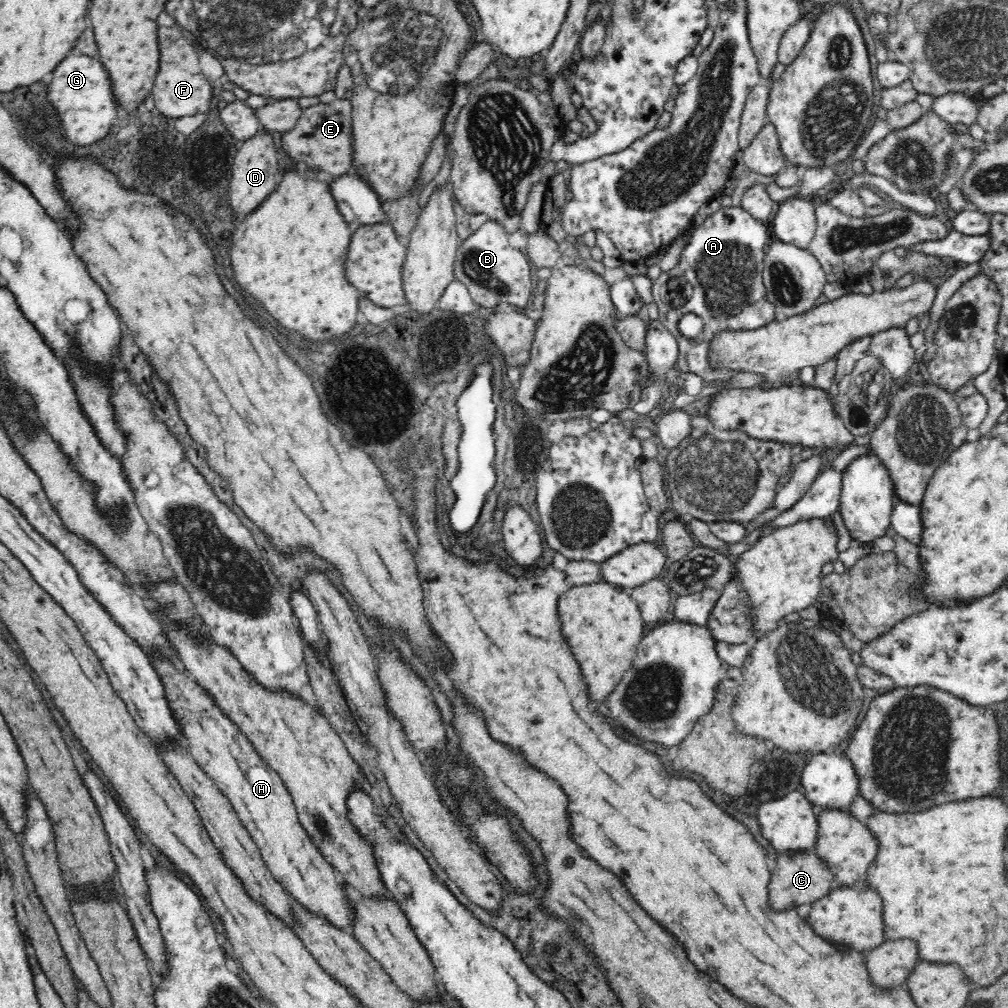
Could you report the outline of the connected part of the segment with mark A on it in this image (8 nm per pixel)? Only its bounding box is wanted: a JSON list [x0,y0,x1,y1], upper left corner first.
[652,206,775,382]

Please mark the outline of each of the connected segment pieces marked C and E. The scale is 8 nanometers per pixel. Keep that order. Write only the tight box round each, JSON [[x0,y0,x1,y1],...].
[[770,848,838,910],[277,99,354,177]]

